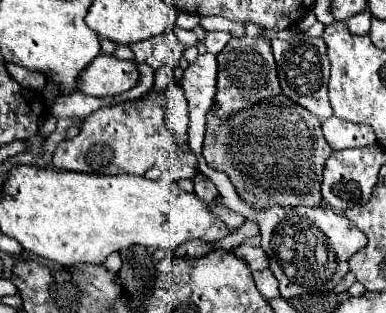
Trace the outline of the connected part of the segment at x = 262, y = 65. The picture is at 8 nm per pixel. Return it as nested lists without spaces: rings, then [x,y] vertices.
[[[232,38],[222,52],[218,54],[218,92],[216,104],[220,108],[220,118],[226,118],[232,110],[240,110],[244,106],[252,106],[252,102],[260,102],[264,98],[280,94],[276,64],[270,48],[270,40],[266,38]]]

